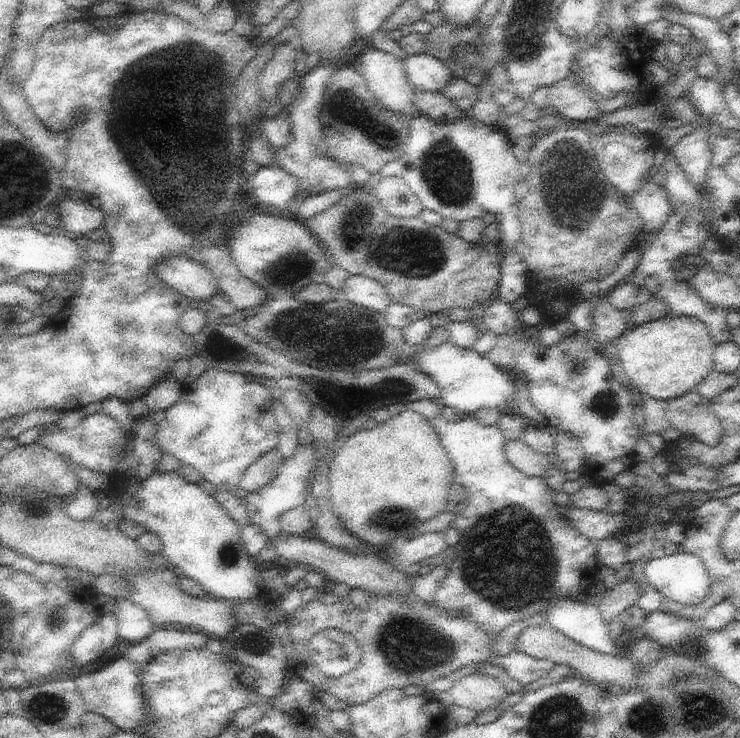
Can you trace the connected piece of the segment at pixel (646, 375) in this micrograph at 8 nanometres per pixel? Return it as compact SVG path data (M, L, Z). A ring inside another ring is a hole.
M670 315L632 326L617 338L612 350L629 377L634 392L669 401L684 396L704 380L713 369L716 347L709 328L699 318Z

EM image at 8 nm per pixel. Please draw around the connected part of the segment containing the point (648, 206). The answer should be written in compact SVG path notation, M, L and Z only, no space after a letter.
M654 179L647 180L632 197L633 207L643 218L644 232L656 235L673 213L673 206L664 185L660 185Z

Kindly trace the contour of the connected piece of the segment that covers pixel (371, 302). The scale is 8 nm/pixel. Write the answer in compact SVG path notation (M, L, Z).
M350 275L344 283L340 295L344 295L351 303L375 310L381 313L390 306L392 299L387 290L377 280L366 275Z

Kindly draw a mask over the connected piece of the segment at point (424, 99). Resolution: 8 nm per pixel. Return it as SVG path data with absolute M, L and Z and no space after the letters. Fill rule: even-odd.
M416 90L415 104L420 113L431 116L436 122L443 123L463 116L463 112L456 105L453 105L440 91Z

